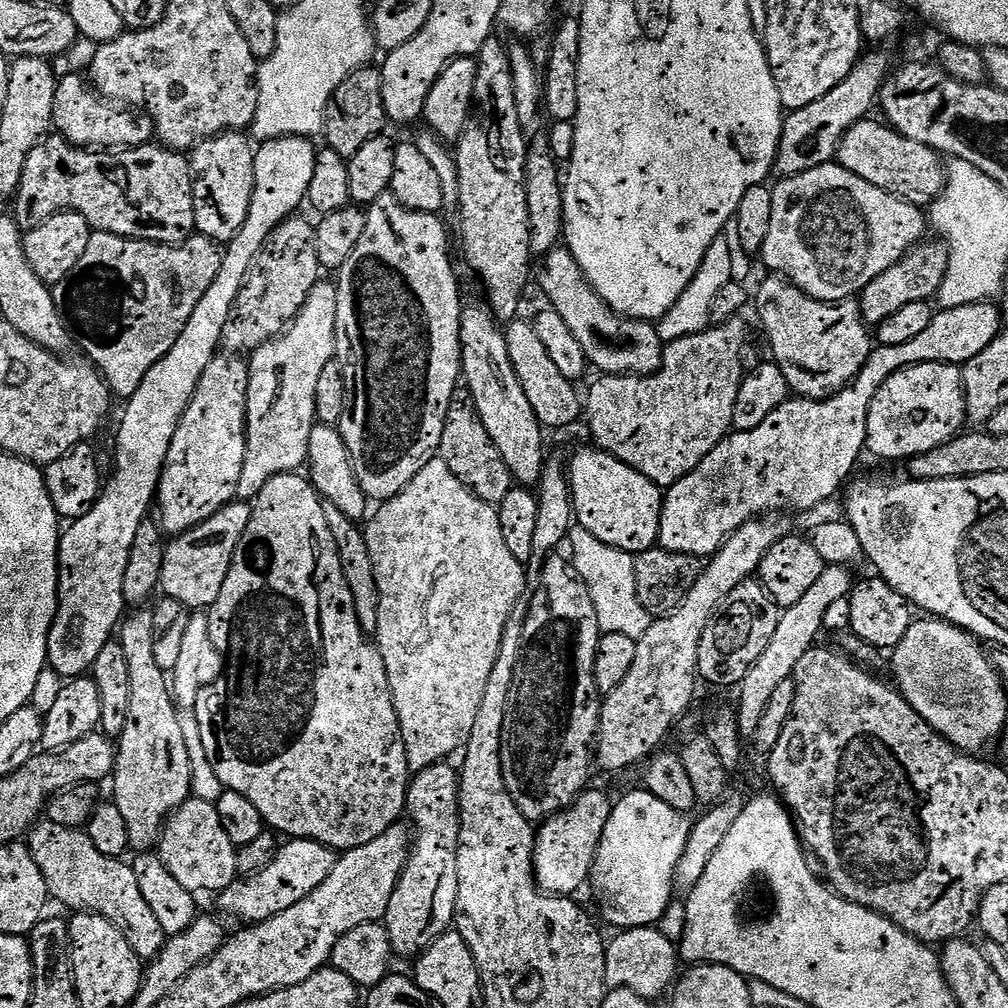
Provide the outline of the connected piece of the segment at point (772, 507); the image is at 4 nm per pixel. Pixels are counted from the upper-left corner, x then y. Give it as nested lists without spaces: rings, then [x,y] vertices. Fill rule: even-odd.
[[[983,300],[977,304],[954,306],[953,308],[940,308],[939,311],[933,315],[930,326],[926,326],[925,332],[916,335],[911,342],[906,342],[903,346],[873,347],[870,358],[866,358],[866,366],[862,366],[860,373],[842,390],[838,390],[832,396],[828,396],[824,400],[789,398],[785,404],[778,406],[778,410],[774,410],[774,414],[770,414],[770,418],[766,418],[766,422],[762,422],[762,426],[754,426],[754,430],[750,430],[749,432],[733,431],[731,434],[725,436],[722,442],[718,442],[718,446],[714,446],[714,450],[710,450],[710,454],[706,454],[706,458],[702,458],[702,462],[698,462],[698,466],[694,466],[694,470],[690,470],[690,474],[686,474],[686,478],[674,482],[672,487],[667,489],[664,505],[662,506],[662,518],[660,519],[659,547],[670,550],[671,552],[686,554],[687,556],[711,558],[746,522],[763,517],[768,513],[779,513],[779,508],[793,508],[796,512],[808,512],[811,508],[816,508],[819,504],[826,503],[844,483],[843,488],[849,483],[850,477],[848,478],[848,475],[855,470],[856,463],[860,460],[860,455],[865,455],[868,442],[870,406],[874,402],[874,394],[878,394],[878,390],[882,390],[882,382],[886,382],[886,378],[890,378],[895,372],[900,372],[902,369],[909,368],[915,364],[954,364],[963,366],[968,360],[974,358],[974,354],[982,354],[982,350],[986,350],[986,346],[990,346],[990,342],[994,342],[994,338],[1000,334],[1002,321],[1000,321],[1000,312],[995,308],[996,306],[995,303]]]

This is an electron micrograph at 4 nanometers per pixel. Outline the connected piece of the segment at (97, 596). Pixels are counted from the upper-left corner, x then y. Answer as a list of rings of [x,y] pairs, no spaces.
[[[279,136],[277,140],[263,141],[255,149],[254,182],[256,189],[250,202],[250,214],[246,214],[244,228],[238,230],[233,240],[227,241],[224,248],[222,270],[218,270],[218,278],[202,294],[202,302],[194,306],[194,314],[190,314],[190,322],[186,322],[186,330],[178,334],[178,342],[142,378],[142,386],[126,402],[128,408],[120,420],[120,429],[116,432],[116,461],[112,464],[112,481],[103,485],[100,497],[94,506],[82,518],[71,521],[63,529],[60,538],[60,581],[58,582],[59,606],[56,607],[56,617],[50,626],[48,635],[48,663],[47,667],[62,678],[80,678],[91,673],[94,658],[98,658],[102,646],[113,639],[118,625],[126,612],[123,598],[123,578],[126,575],[126,566],[130,559],[130,546],[134,546],[134,538],[138,526],[149,515],[156,498],[156,487],[160,484],[160,475],[166,462],[166,454],[170,450],[170,442],[174,442],[174,430],[178,430],[182,414],[186,406],[190,406],[192,397],[196,395],[196,387],[202,378],[202,370],[210,366],[210,362],[218,354],[221,347],[222,326],[226,326],[226,314],[230,306],[234,306],[234,298],[238,294],[244,276],[252,264],[252,259],[258,254],[262,242],[282,221],[288,219],[297,211],[301,203],[305,203],[310,190],[310,178],[314,178],[314,162],[316,161],[317,145],[307,136]]]

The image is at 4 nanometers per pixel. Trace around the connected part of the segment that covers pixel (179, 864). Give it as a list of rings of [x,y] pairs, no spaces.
[[[189,798],[168,817],[158,845],[158,854],[162,862],[166,862],[166,870],[193,894],[218,894],[236,881],[236,850],[230,834],[222,830],[222,818],[218,818],[215,804],[195,798]]]

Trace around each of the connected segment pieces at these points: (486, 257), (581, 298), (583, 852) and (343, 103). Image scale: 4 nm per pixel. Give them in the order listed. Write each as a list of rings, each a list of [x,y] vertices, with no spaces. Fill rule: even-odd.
[[[493,38],[487,40],[482,46],[482,50],[478,54],[478,82],[474,86],[474,98],[472,99],[472,118],[468,121],[468,128],[461,134],[458,143],[454,148],[456,165],[458,166],[458,213],[460,212],[460,240],[464,243],[464,260],[470,267],[476,271],[478,279],[484,283],[484,292],[486,303],[492,309],[497,320],[501,322],[511,322],[517,319],[520,308],[520,303],[524,300],[524,291],[528,288],[528,275],[533,275],[534,264],[532,268],[532,259],[534,253],[532,243],[530,242],[530,206],[526,198],[526,190],[524,189],[524,179],[528,173],[528,150],[530,147],[529,141],[524,141],[526,129],[521,126],[518,118],[518,105],[514,102],[514,78],[510,70],[510,58],[508,57],[508,48],[505,45],[500,45],[499,39]]]
[[[557,246],[543,257],[544,265],[539,265],[540,288],[548,295],[547,303],[558,314],[562,314],[562,322],[570,326],[570,331],[574,338],[578,338],[578,343],[582,345],[582,350],[588,358],[589,365],[593,369],[597,368],[597,373],[611,374],[613,376],[651,376],[654,372],[659,372],[664,361],[665,341],[660,339],[656,324],[646,320],[630,320],[626,316],[621,316],[596,292],[594,286],[586,278],[582,266],[568,251],[567,247]]]
[[[595,786],[581,792],[575,804],[565,808],[563,812],[555,812],[539,825],[536,835],[536,844],[532,847],[532,874],[536,877],[536,886],[549,896],[575,897],[580,887],[589,883],[592,875],[592,867],[596,861],[596,852],[602,842],[602,830],[606,830],[606,822],[610,822],[612,813],[613,797],[599,792]]]
[[[361,66],[354,69],[350,75],[341,82],[338,90],[334,90],[332,100],[328,103],[328,110],[324,114],[324,130],[322,133],[327,147],[338,154],[350,157],[358,154],[370,138],[381,135],[385,131],[384,124],[389,123],[386,106],[382,102],[382,78],[380,68],[367,68]]]

